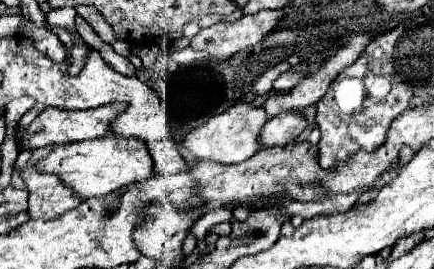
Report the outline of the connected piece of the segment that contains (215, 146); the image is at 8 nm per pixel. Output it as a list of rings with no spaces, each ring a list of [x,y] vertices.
[[[237,103],[229,107],[225,113],[211,117],[205,125],[193,129],[185,137],[183,145],[189,151],[189,155],[197,161],[217,161],[223,165],[243,163],[263,147],[259,143],[259,131],[263,129],[265,121],[267,115],[263,115],[263,107],[257,107],[253,103]]]

